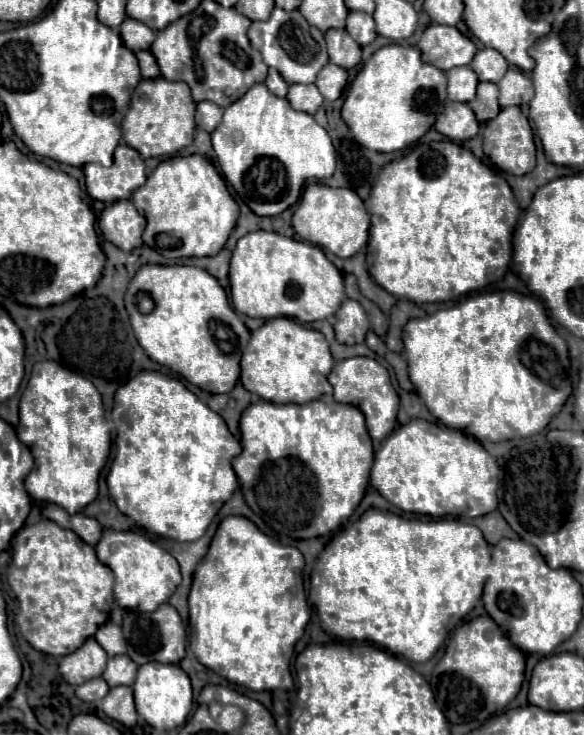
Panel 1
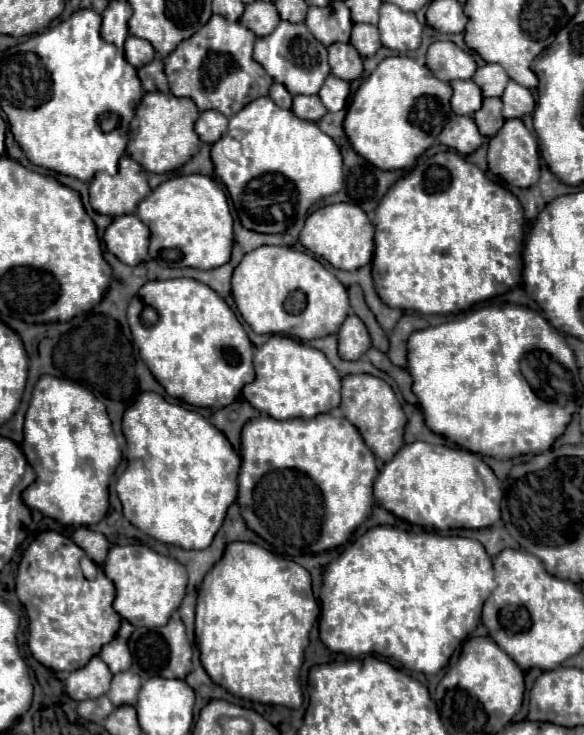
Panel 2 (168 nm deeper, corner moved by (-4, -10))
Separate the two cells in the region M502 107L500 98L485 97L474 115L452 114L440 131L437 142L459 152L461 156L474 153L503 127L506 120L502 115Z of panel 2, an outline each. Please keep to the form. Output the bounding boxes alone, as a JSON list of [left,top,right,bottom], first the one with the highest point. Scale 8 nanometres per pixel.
[[472,97,506,140],[437,114,486,156]]

